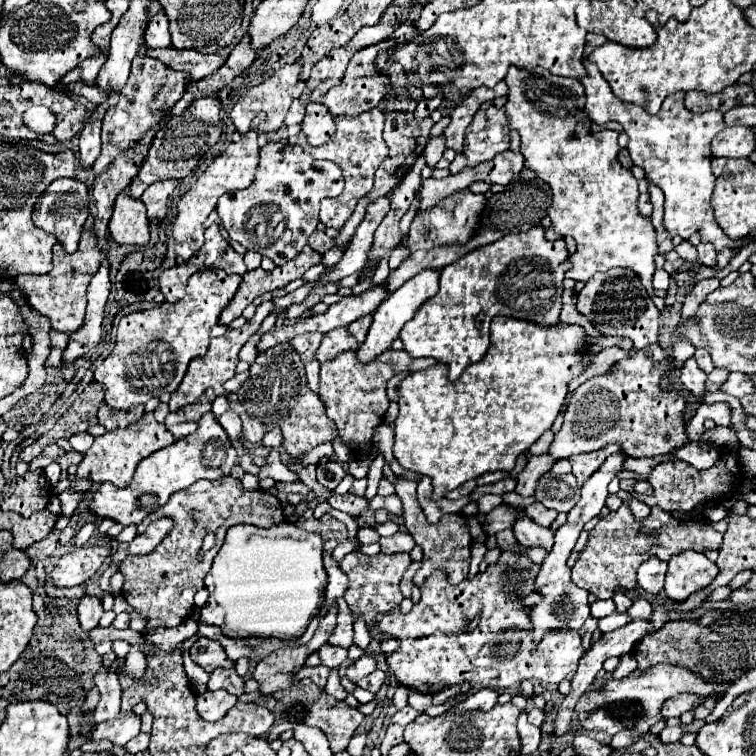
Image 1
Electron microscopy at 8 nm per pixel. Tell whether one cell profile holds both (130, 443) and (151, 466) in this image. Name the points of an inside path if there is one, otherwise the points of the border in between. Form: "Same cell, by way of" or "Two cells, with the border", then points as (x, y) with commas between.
Two cells, with the border (130, 484), (140, 461), (169, 445)

